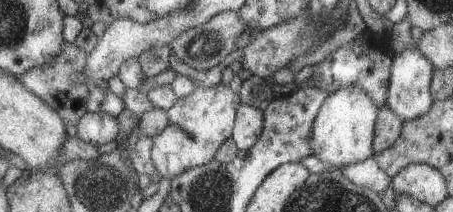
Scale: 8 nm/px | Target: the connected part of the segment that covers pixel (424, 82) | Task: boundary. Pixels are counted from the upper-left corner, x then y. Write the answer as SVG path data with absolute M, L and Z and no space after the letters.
M416 46L392 56L385 103L401 122L419 118L430 110L434 101L430 94L431 76L434 70Z

